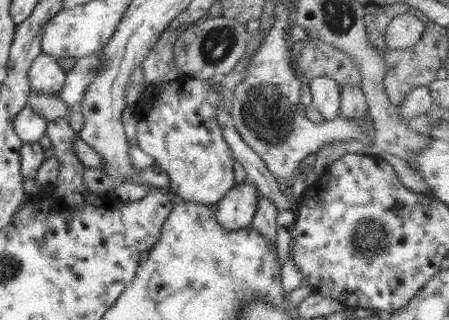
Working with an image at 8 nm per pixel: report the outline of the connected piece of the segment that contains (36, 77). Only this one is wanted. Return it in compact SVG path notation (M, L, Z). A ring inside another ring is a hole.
M42 52L33 59L29 67L28 79L30 89L51 96L59 96L59 91L65 83L66 72L55 61L55 57Z

